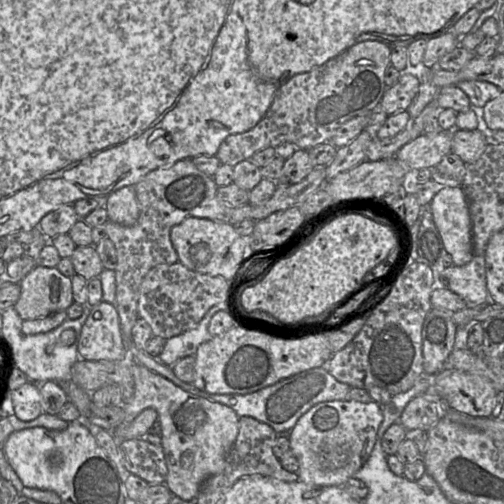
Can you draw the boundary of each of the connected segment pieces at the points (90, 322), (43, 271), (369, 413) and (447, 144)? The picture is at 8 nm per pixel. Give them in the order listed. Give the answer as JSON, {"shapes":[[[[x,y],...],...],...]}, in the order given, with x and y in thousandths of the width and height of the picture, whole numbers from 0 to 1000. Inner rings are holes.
{"shapes":[[[[200,597],[179,607],[179,625],[161,653],[155,704],[159,712],[177,716],[238,716],[254,710],[236,625],[224,603]]],[[[69,528],[38,562],[40,589],[28,611],[46,635],[65,635],[131,617],[147,601],[141,552],[111,530]]],[[[667,794],[621,806],[571,859],[575,891],[593,917],[593,954],[683,964],[734,907],[758,833],[758,806],[744,796]]],[[[875,260],[865,268],[837,264],[804,286],[784,308],[813,335],[857,333],[895,302],[899,260]]]]}

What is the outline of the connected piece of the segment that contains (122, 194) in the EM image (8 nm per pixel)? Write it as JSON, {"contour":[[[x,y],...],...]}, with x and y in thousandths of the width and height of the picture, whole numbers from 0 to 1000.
{"contour":[[[266,367],[242,371],[224,379],[202,399],[210,413],[214,435],[226,442],[260,448],[276,429],[276,405]]]}

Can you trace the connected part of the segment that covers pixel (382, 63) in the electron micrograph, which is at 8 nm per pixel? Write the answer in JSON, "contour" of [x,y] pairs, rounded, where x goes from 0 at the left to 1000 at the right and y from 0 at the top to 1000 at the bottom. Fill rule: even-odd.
{"contour":[[[726,79],[696,91],[615,141],[581,151],[552,177],[524,232],[502,254],[450,270],[427,310],[438,325],[464,329],[476,319],[496,315],[514,298],[548,294],[563,282],[575,282],[601,298],[653,282],[661,264],[685,242],[718,226],[736,226],[752,214],[768,177],[764,139],[776,129],[774,105],[776,97],[770,89],[746,79]]]}

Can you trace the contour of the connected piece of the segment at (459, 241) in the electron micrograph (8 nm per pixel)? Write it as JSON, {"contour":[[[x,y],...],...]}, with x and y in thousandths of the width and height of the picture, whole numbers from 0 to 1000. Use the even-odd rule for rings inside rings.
{"contour":[[[879,371],[851,405],[859,438],[877,472],[885,498],[897,508],[899,526],[919,528],[942,508],[937,480],[937,444],[923,385],[915,371]]]}

